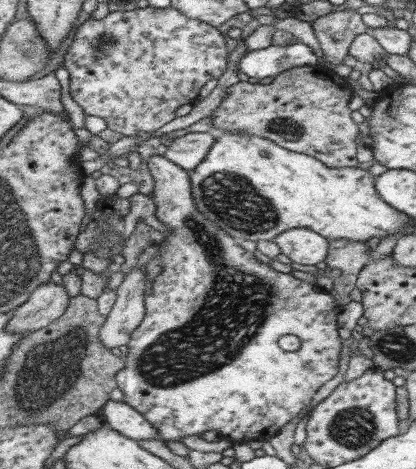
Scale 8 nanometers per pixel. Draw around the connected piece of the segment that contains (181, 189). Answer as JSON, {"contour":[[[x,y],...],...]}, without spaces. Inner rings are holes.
{"contour":[[[159,154],[149,156],[145,163],[154,180],[151,196],[153,196],[156,204],[156,216],[163,226],[167,226],[167,230],[171,230],[171,233],[164,236],[162,242],[165,243],[156,254],[153,268],[154,270],[161,268],[161,270],[157,271],[153,277],[151,294],[145,295],[145,316],[141,320],[141,324],[131,334],[131,338],[126,344],[129,352],[123,358],[123,367],[116,373],[117,386],[123,392],[123,400],[131,408],[138,410],[145,416],[145,419],[160,432],[161,440],[165,442],[182,440],[187,435],[200,434],[207,432],[207,430],[216,430],[223,438],[230,441],[269,440],[313,400],[313,396],[325,382],[329,382],[337,374],[342,339],[339,336],[337,316],[339,316],[343,306],[340,307],[335,303],[335,297],[331,295],[331,292],[327,293],[313,283],[295,278],[291,273],[286,274],[277,271],[270,264],[257,260],[254,252],[243,249],[235,237],[225,233],[225,230],[219,228],[218,223],[213,223],[197,211],[197,205],[193,203],[193,195],[191,195],[191,181],[189,180],[188,170],[177,166],[173,161],[167,160],[165,156]],[[287,334],[299,337],[301,345],[298,350],[290,352],[279,348],[279,338],[287,336]]]}

